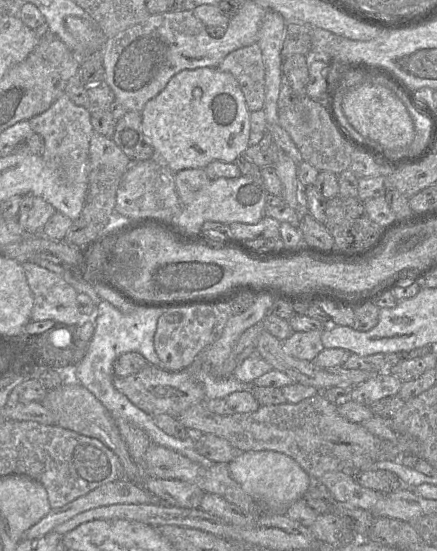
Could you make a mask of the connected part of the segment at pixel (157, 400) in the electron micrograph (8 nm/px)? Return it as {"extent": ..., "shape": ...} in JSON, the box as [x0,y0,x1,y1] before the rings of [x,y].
{"extent":[114,349,206,417],"shape":[[[206,349],[202,350],[194,362],[186,369],[178,372],[164,370],[148,364],[141,371],[129,376],[114,376],[114,387],[124,394],[134,405],[150,415],[168,414],[177,417],[192,405],[205,402],[203,385],[195,376],[195,372],[206,367]]]}

